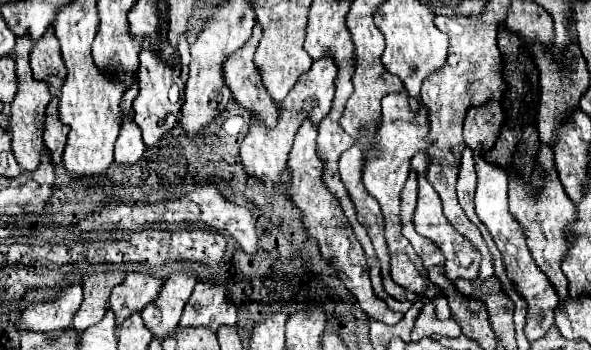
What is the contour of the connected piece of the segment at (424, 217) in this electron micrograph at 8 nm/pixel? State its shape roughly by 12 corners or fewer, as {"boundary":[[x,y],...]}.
{"boundary":[[427,156],[411,158],[419,180],[417,234],[445,256],[445,276],[475,280],[481,254],[453,230],[427,182]]}

